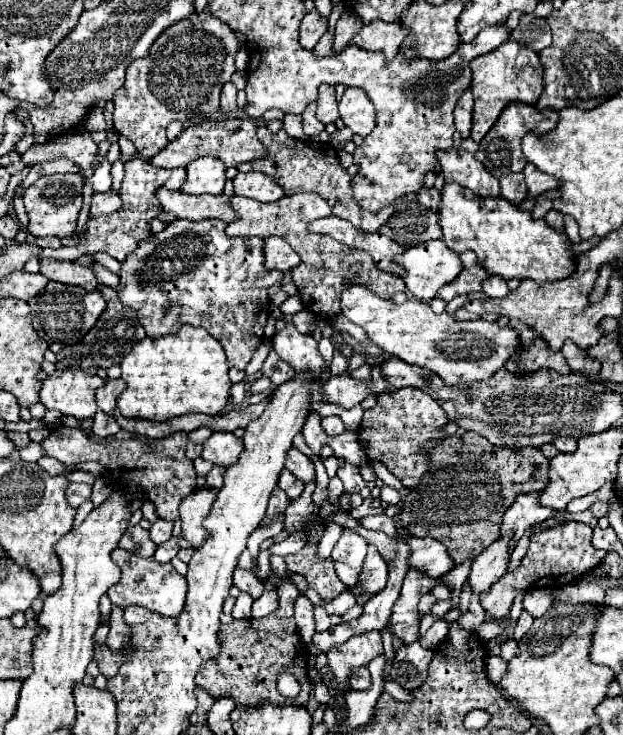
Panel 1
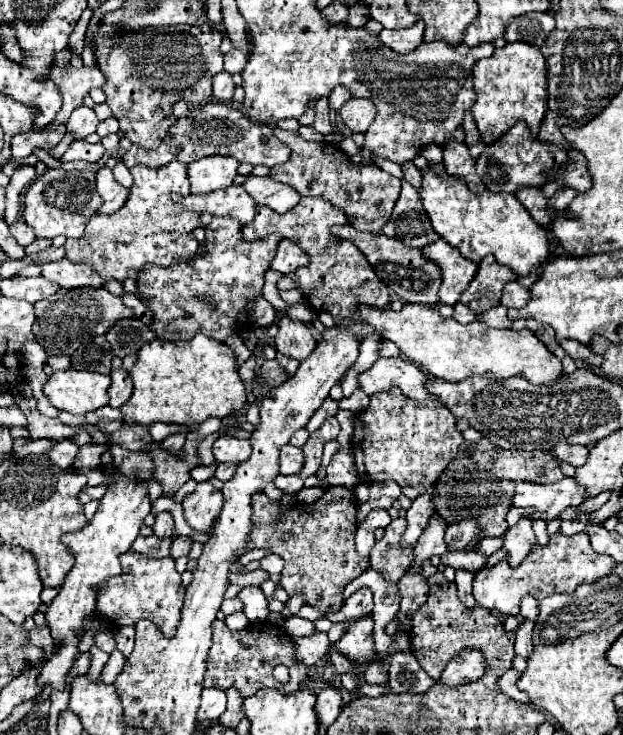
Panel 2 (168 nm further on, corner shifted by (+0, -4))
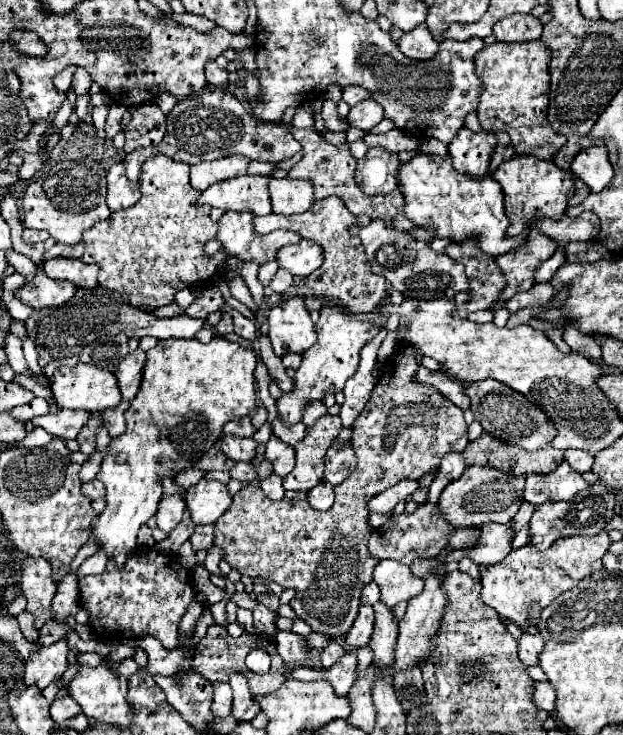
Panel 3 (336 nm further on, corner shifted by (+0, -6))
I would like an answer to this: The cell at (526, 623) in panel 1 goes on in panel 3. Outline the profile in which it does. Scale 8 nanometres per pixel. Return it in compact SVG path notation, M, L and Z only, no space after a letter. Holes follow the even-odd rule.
M523 632L521 638L519 638L519 660L525 664L525 666L531 666L531 664L537 664L539 662L539 654L543 650L543 638L539 634L529 634L529 632Z

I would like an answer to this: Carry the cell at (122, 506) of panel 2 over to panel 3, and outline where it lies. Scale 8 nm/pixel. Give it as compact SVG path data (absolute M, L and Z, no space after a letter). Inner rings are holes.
M169 338L159 340L159 344L147 352L141 388L135 400L129 404L129 410L125 412L127 430L111 440L107 456L101 464L101 472L97 474L97 480L101 480L107 488L107 506L93 520L91 536L99 542L101 550L107 554L109 560L115 562L117 568L123 568L125 562L135 554L137 530L157 512L157 504L163 494L163 488L159 484L161 476L171 476L171 470L191 468L191 462L195 462L203 452L207 452L215 444L225 422L239 416L247 416L255 408L255 364L257 358L253 350L245 350L239 344L229 342L225 338L213 338L209 344L201 344L197 340ZM189 414L199 420L185 420Z

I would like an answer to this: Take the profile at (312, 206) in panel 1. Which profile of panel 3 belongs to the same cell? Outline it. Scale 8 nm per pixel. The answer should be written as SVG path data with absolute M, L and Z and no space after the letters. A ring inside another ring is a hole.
M331 196L331 198L317 200L307 212L295 214L289 218L279 214L255 216L255 234L269 234L277 228L283 228L319 244L325 260L313 274L303 278L305 284L311 288L315 296L321 296L331 300L333 304L339 304L349 314L367 314L367 312L373 312L387 298L387 288L385 288L383 276L377 276L371 272L361 240L349 232L349 226L353 224L357 224L357 218L347 210L343 200L339 200L337 196Z

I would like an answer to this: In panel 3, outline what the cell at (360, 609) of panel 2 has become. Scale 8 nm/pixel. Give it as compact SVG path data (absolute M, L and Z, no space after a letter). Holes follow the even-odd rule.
M367 584L363 594L361 594L361 604L373 606L375 602L379 602L379 586L377 584Z

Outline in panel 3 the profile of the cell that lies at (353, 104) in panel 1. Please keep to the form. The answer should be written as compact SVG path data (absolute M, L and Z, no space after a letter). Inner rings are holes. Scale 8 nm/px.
M363 100L357 106L353 106L347 114L347 124L355 126L363 132L369 132L381 120L383 120L383 108L379 108L379 104L375 104L375 100Z

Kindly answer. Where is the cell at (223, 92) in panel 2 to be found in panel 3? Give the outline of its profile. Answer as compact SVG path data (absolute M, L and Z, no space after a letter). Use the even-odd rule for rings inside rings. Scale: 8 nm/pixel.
M215 62L207 64L205 76L207 76L207 84L211 88L227 88L227 70L219 68Z

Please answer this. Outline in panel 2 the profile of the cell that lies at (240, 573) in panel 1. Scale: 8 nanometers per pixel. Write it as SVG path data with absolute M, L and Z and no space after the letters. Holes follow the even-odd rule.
M247 586L239 592L239 598L243 600L245 604L245 616L251 620L251 622L261 622L261 620L267 620L267 614L269 614L269 608L267 608L267 600L261 592L259 586Z

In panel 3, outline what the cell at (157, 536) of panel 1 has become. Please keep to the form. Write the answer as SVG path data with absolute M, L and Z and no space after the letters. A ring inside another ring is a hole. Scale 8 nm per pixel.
M179 494L163 496L159 502L159 510L155 514L157 528L161 528L163 532L171 532L181 522L183 512L185 512L185 504Z

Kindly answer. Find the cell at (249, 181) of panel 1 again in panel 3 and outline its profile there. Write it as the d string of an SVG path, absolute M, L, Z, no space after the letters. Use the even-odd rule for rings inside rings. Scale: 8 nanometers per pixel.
M269 178L269 198L275 214L301 214L315 202L313 188L305 180Z

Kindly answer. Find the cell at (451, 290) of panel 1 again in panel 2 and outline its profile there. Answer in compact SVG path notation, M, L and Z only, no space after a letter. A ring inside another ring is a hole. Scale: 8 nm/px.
M485 256L479 262L479 272L475 280L461 294L461 302L467 304L475 314L481 314L483 310L495 308L499 304L503 286L513 280L517 280L517 274L511 274L507 266L497 266L495 258Z

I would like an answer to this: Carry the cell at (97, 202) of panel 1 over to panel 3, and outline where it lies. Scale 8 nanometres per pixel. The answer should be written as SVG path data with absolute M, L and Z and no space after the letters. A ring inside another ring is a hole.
M113 164L107 170L107 206L111 212L131 208L139 200L139 182L131 182L125 178L123 164Z

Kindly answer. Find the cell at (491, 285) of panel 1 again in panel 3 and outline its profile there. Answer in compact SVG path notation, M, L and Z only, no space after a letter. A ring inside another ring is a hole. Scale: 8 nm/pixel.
M549 282L535 284L531 290L527 290L523 294L515 294L511 300L507 300L505 308L509 312L517 312L519 308L525 308L525 306L543 306L553 298L553 292L555 290L551 290Z

